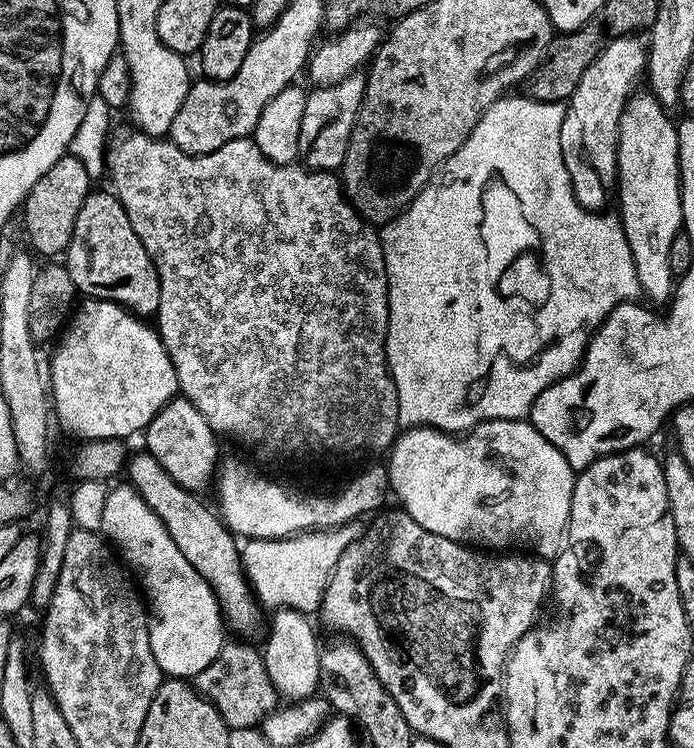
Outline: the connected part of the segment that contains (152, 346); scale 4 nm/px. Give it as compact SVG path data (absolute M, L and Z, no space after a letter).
M91 298L83 302L84 305L81 303L71 313L66 331L59 337L60 345L52 356L50 404L55 419L57 416L61 426L80 436L76 438L81 441L124 440L135 432L136 435L143 433L158 410L162 410L162 406L166 406L178 392L174 366L160 341L160 334L151 323L145 322L135 312L129 312L120 304Z

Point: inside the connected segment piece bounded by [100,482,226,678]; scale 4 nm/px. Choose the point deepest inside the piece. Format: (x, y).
(186, 628)

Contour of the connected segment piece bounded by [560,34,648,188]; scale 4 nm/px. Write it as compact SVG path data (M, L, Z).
M639 35L619 36L611 40L598 58L586 66L586 74L578 81L574 94L566 101L562 122L562 154L569 170L589 168L596 175L600 188L616 184L616 151L618 150L618 126L626 102L637 91L646 72L648 50Z

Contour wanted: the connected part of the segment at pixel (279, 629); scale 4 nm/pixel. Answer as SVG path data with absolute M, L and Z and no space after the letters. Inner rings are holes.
M278 608L271 613L268 641L262 644L262 655L270 682L274 682L276 695L295 702L313 695L320 687L320 654L322 644L316 641L316 632L305 613L293 608Z

